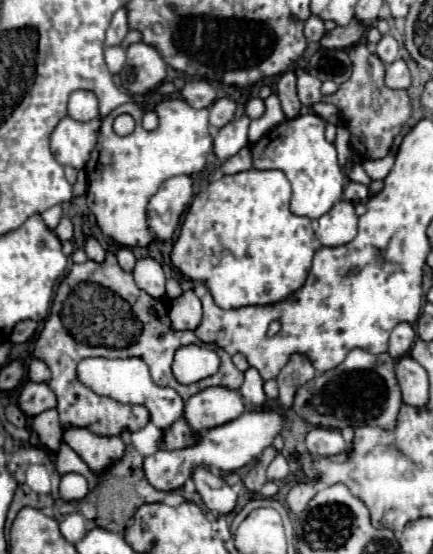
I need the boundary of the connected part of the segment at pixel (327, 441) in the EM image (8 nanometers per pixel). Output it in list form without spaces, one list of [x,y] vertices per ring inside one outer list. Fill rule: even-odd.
[[[312,428],[304,440],[304,448],[312,456],[336,456],[346,450],[340,430],[332,428]]]

